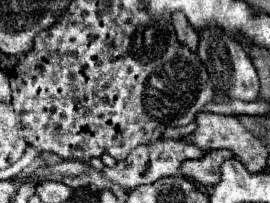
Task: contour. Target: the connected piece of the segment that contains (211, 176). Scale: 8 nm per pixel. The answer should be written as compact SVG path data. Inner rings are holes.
M210 150L206 152L200 160L184 160L184 164L180 164L180 172L186 178L192 178L204 186L212 186L220 180L220 164L226 158L232 158L234 154L228 150Z

